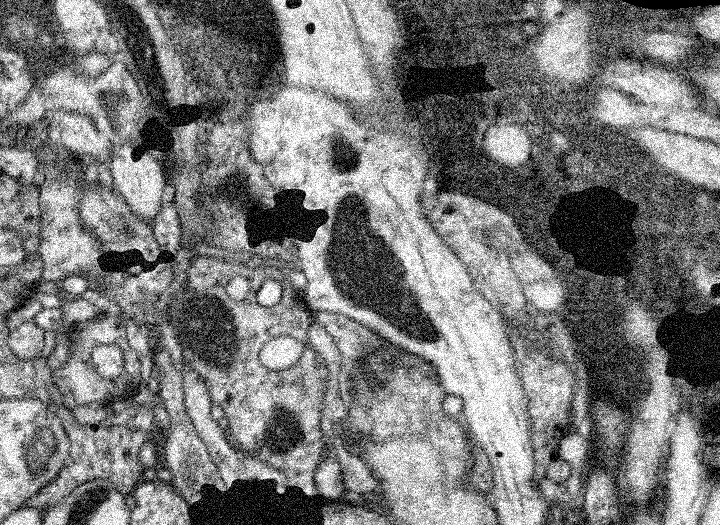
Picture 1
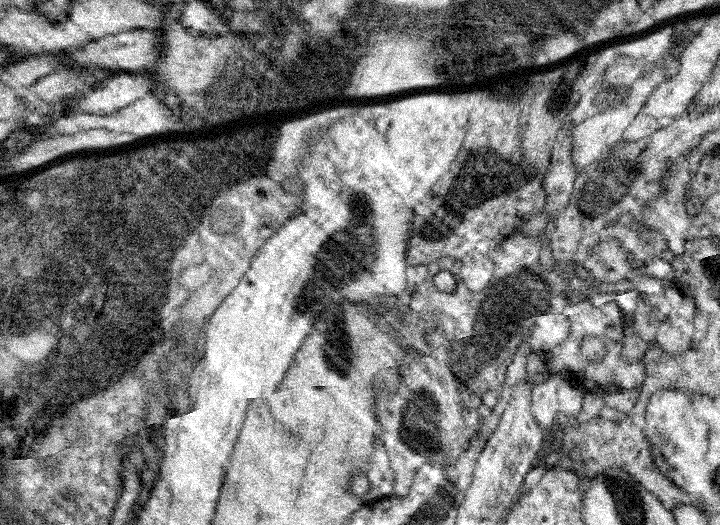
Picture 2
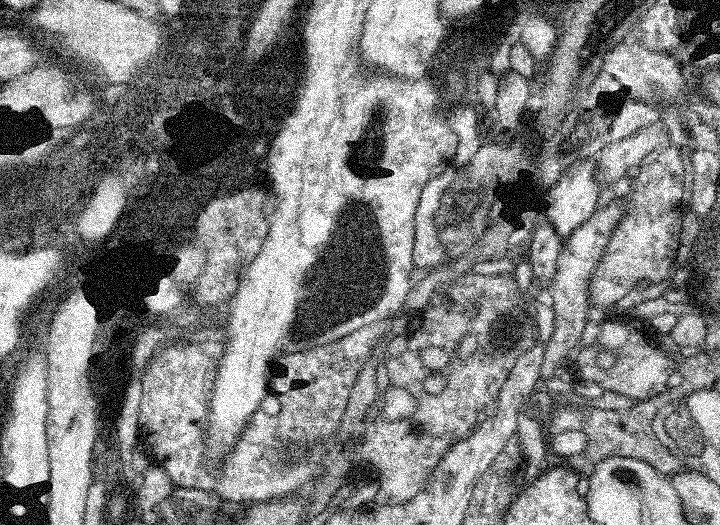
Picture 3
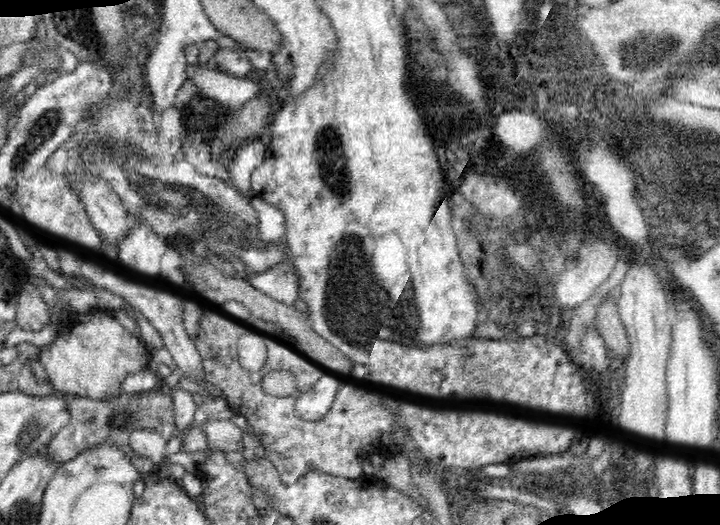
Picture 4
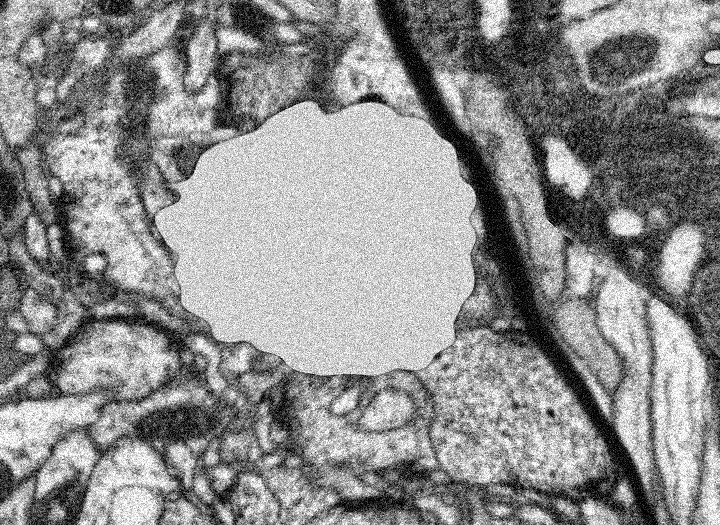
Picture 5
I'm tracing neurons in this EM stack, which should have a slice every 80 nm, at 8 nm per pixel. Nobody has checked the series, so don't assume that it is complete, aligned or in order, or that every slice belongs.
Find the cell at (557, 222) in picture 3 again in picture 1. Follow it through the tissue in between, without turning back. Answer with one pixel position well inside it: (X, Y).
(136, 175)

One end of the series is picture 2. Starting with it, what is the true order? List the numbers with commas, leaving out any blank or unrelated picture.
2, 1, 3, 4, 5

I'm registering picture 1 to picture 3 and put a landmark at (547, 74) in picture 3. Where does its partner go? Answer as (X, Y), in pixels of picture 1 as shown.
(176, 66)

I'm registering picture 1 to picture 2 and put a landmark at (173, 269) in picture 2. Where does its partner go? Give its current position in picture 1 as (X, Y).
(556, 288)

